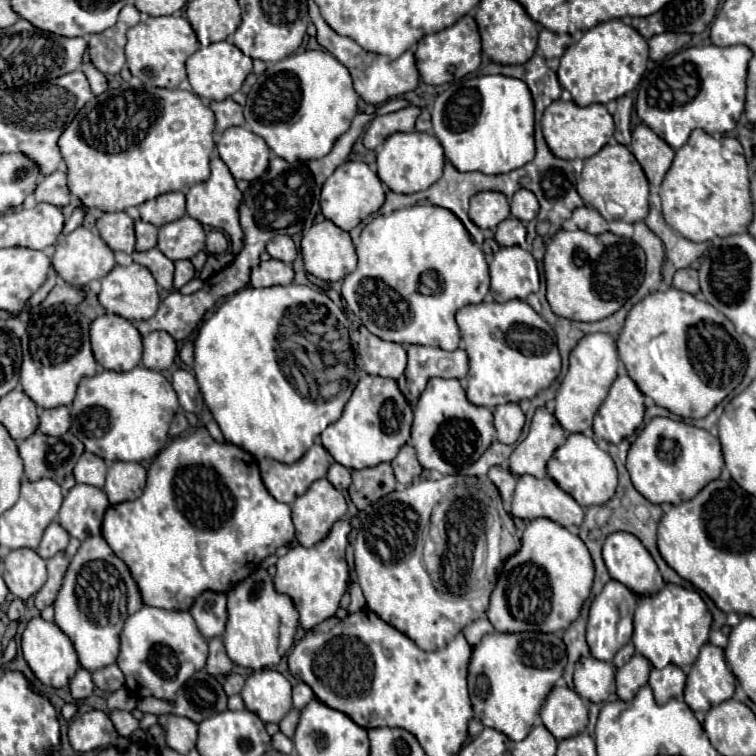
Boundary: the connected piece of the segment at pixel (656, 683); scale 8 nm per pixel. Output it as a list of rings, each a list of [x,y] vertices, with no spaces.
[[[666,665],[664,669],[650,671],[650,687],[654,691],[654,701],[658,705],[668,703],[670,699],[682,699],[686,675],[676,665]]]

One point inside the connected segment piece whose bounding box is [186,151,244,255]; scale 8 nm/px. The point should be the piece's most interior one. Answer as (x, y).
(214, 202)

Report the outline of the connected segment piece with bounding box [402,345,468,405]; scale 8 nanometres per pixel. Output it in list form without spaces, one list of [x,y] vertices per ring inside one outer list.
[[[410,345],[408,347],[408,365],[406,365],[406,387],[402,389],[408,403],[414,405],[426,383],[432,377],[442,379],[464,379],[468,375],[468,355],[462,349],[442,351],[438,347]]]

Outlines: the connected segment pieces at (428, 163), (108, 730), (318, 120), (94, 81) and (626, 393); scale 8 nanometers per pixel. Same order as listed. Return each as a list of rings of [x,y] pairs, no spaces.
[[[394,133],[390,135],[382,149],[376,155],[376,165],[378,165],[378,177],[382,179],[388,189],[394,193],[418,193],[426,191],[434,181],[442,177],[442,167],[444,167],[444,149],[438,143],[434,135],[428,133]]]
[[[98,709],[80,713],[78,717],[74,717],[68,729],[68,739],[78,753],[108,747],[110,743],[116,741],[116,737],[118,737],[118,731],[112,719]]]
[[[304,51],[294,53],[282,61],[268,63],[268,69],[262,75],[258,75],[256,85],[248,93],[244,105],[244,117],[250,131],[260,135],[274,155],[294,163],[294,161],[322,159],[324,155],[328,155],[334,141],[348,131],[352,117],[356,115],[356,103],[358,93],[352,87],[352,77],[348,69],[328,51]]]
[[[84,63],[80,69],[86,73],[86,77],[88,77],[88,81],[90,81],[90,89],[92,89],[94,95],[100,95],[100,93],[106,91],[108,81],[106,81],[104,73],[100,73],[92,63]]]
[[[624,375],[612,383],[608,397],[594,415],[594,433],[608,443],[618,445],[642,425],[642,417],[644,395],[636,383]]]

